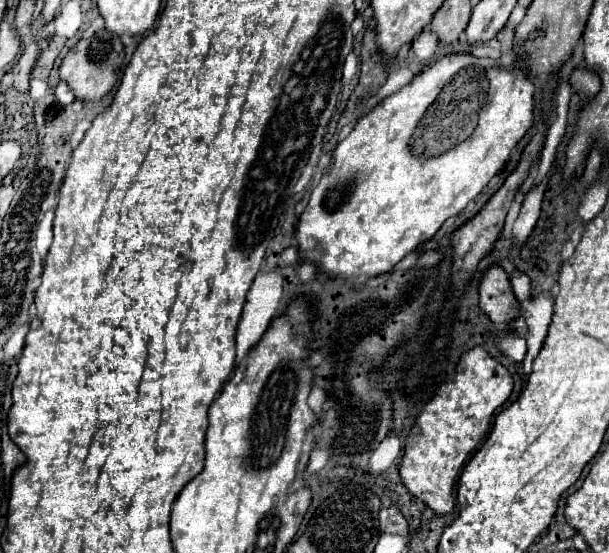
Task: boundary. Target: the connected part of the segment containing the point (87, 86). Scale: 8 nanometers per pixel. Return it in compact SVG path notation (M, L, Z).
M100 31L88 39L80 39L62 59L60 81L64 81L82 103L96 103L104 99L118 81L118 71L124 61L124 47L120 37L108 31Z

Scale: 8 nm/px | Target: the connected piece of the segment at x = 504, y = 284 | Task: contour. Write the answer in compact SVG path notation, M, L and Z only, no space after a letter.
M500 265L488 267L480 281L480 301L478 307L492 323L508 325L518 313L518 303L514 299L508 273Z

